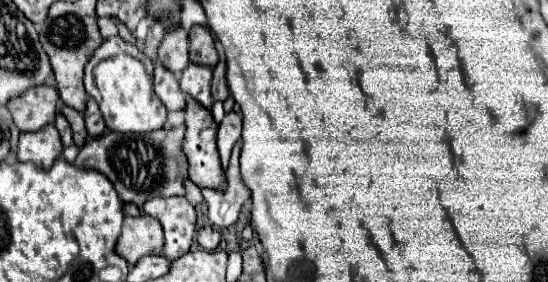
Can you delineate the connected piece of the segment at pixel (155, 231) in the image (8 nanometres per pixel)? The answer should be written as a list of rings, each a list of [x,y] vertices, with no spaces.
[[[152,216],[124,218],[122,234],[116,244],[116,252],[128,260],[128,264],[136,264],[142,256],[162,254],[164,252],[164,230],[160,220]]]

